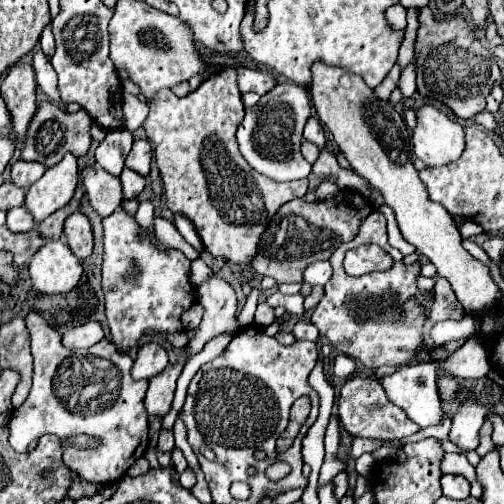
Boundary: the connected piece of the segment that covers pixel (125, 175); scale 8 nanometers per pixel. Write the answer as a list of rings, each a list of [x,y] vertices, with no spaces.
[[[123,168],[121,182],[123,182],[123,194],[125,194],[127,200],[137,198],[143,192],[143,188],[145,188],[145,178],[141,174],[129,170],[129,168]]]

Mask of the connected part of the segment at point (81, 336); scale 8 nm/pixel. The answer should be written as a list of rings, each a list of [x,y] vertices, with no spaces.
[[[87,322],[83,326],[71,328],[69,332],[63,334],[63,346],[67,350],[81,350],[81,348],[91,348],[99,340],[103,340],[103,328],[99,322]]]

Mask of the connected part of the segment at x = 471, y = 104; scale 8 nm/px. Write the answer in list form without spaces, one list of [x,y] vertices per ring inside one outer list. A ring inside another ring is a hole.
[[[429,8],[419,10],[419,28],[417,28],[417,40],[415,40],[415,60],[419,60],[417,90],[425,98],[443,102],[457,118],[463,118],[463,120],[469,120],[475,116],[475,112],[481,112],[485,108],[485,96],[491,92],[491,86],[501,84],[501,72],[497,68],[495,58],[483,52],[477,52],[475,42],[477,38],[469,28],[469,22],[465,20],[465,16],[455,14],[455,16],[437,18]]]

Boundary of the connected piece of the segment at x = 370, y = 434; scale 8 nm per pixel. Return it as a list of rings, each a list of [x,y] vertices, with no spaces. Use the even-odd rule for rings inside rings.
[[[349,378],[339,396],[339,420],[341,426],[351,434],[351,436],[363,436],[363,438],[377,438],[377,440],[397,440],[411,436],[419,432],[419,426],[405,416],[405,412],[391,404],[385,396],[385,390],[379,382],[373,382],[371,378]]]

